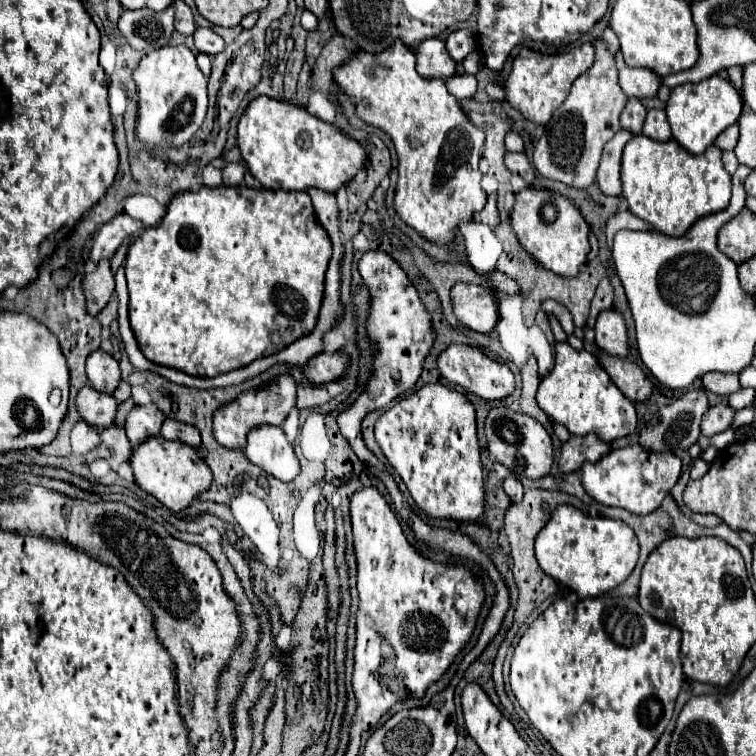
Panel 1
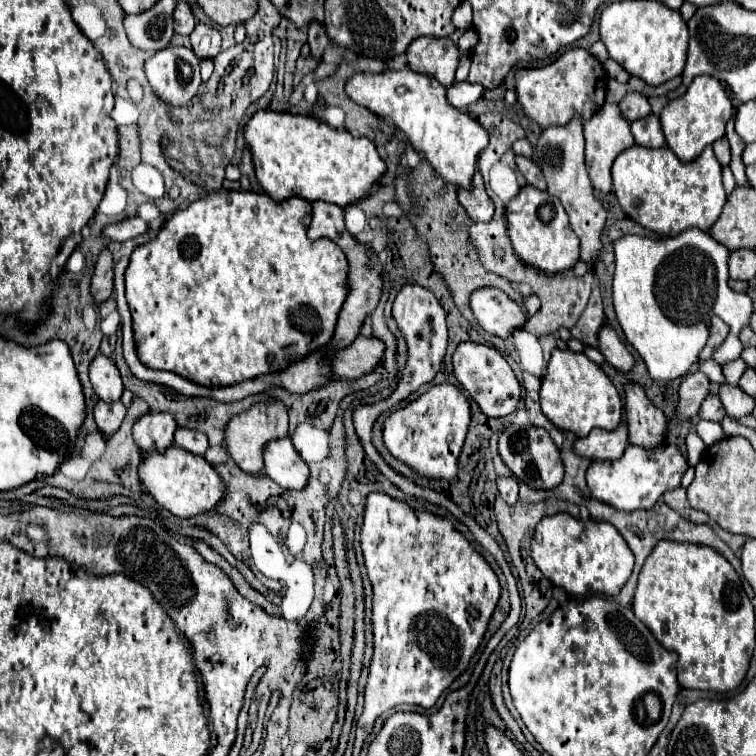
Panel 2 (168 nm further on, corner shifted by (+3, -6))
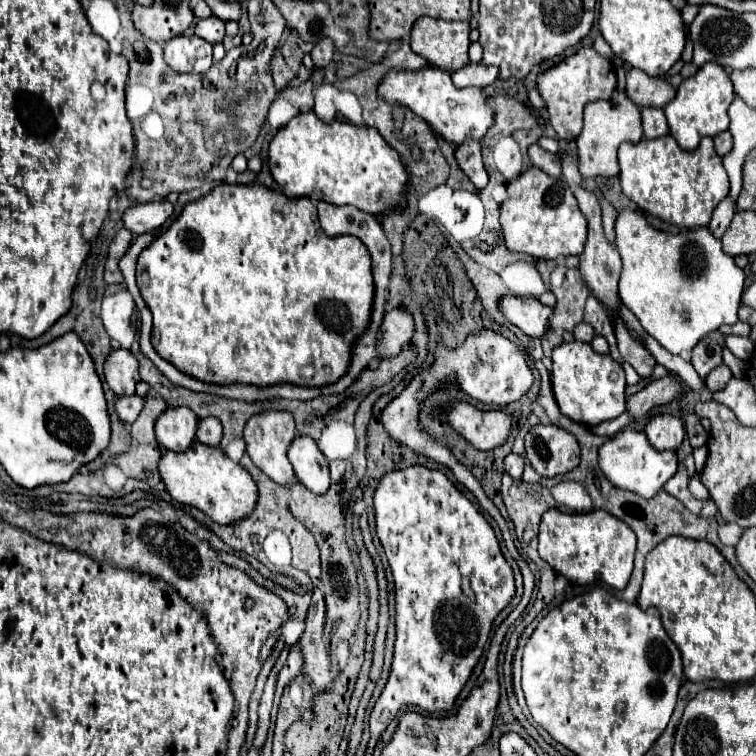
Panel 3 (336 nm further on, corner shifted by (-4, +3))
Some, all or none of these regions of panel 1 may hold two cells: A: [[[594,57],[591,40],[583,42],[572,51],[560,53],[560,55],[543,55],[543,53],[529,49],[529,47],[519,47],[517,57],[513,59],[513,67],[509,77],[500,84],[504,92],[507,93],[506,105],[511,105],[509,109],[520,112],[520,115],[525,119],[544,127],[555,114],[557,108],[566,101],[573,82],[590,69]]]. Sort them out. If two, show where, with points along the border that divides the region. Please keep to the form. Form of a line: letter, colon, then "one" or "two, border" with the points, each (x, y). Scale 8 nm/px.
A: one

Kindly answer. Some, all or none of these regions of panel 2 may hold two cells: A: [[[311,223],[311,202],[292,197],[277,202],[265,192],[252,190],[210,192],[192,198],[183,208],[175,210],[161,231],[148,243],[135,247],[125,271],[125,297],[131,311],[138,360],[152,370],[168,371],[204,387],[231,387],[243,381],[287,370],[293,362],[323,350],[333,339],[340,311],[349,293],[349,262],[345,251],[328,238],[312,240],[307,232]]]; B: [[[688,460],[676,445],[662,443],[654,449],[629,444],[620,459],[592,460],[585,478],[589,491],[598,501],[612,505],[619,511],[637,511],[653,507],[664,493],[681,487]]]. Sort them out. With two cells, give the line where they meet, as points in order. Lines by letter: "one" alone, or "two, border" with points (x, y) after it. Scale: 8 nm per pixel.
A: one
B: one

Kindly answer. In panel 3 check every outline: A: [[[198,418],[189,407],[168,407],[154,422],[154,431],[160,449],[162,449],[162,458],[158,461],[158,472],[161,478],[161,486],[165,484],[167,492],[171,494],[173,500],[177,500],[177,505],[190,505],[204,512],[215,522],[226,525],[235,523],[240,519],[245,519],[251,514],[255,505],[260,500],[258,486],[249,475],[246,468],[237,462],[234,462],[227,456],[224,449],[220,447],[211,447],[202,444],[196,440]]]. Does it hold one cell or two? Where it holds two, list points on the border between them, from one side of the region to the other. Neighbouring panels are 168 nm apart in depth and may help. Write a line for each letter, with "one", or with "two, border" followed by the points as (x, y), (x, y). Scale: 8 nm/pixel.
A: two, border (195, 440), (183, 451), (174, 451), (166, 448), (163, 450)

